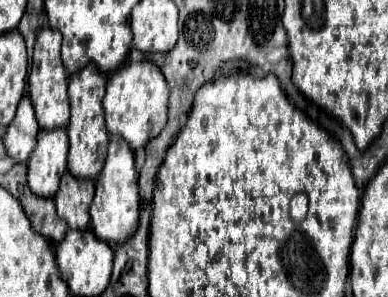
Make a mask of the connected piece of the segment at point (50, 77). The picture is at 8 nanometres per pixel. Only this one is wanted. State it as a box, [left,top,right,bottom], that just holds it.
[28,27,70,129]

